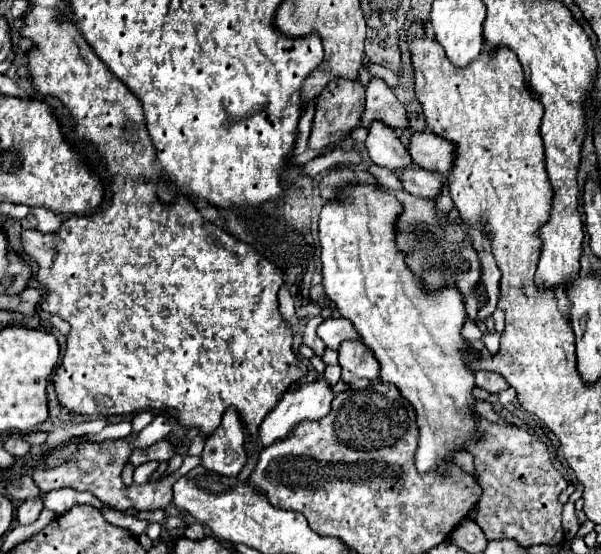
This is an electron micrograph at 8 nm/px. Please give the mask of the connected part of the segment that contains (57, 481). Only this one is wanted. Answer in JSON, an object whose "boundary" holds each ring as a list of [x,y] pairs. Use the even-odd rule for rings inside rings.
{"boundary":[[[156,416],[142,432],[138,434],[130,434],[126,438],[120,440],[104,440],[104,442],[84,442],[84,446],[80,446],[80,450],[72,456],[72,462],[66,462],[64,466],[58,466],[56,470],[34,470],[32,478],[34,482],[40,486],[40,490],[46,494],[50,490],[60,490],[60,488],[72,488],[78,492],[92,492],[98,500],[102,500],[104,504],[110,504],[116,510],[122,512],[144,512],[144,510],[164,510],[170,500],[172,500],[172,486],[180,476],[184,476],[190,470],[201,464],[200,456],[187,455],[181,467],[165,477],[163,480],[156,482],[146,482],[144,484],[132,483],[130,488],[126,488],[122,484],[120,478],[120,468],[128,462],[130,454],[134,450],[146,449],[148,446],[157,441],[166,438],[172,430],[172,424],[168,418],[164,416]],[[150,483],[150,484],[149,484]]]}

